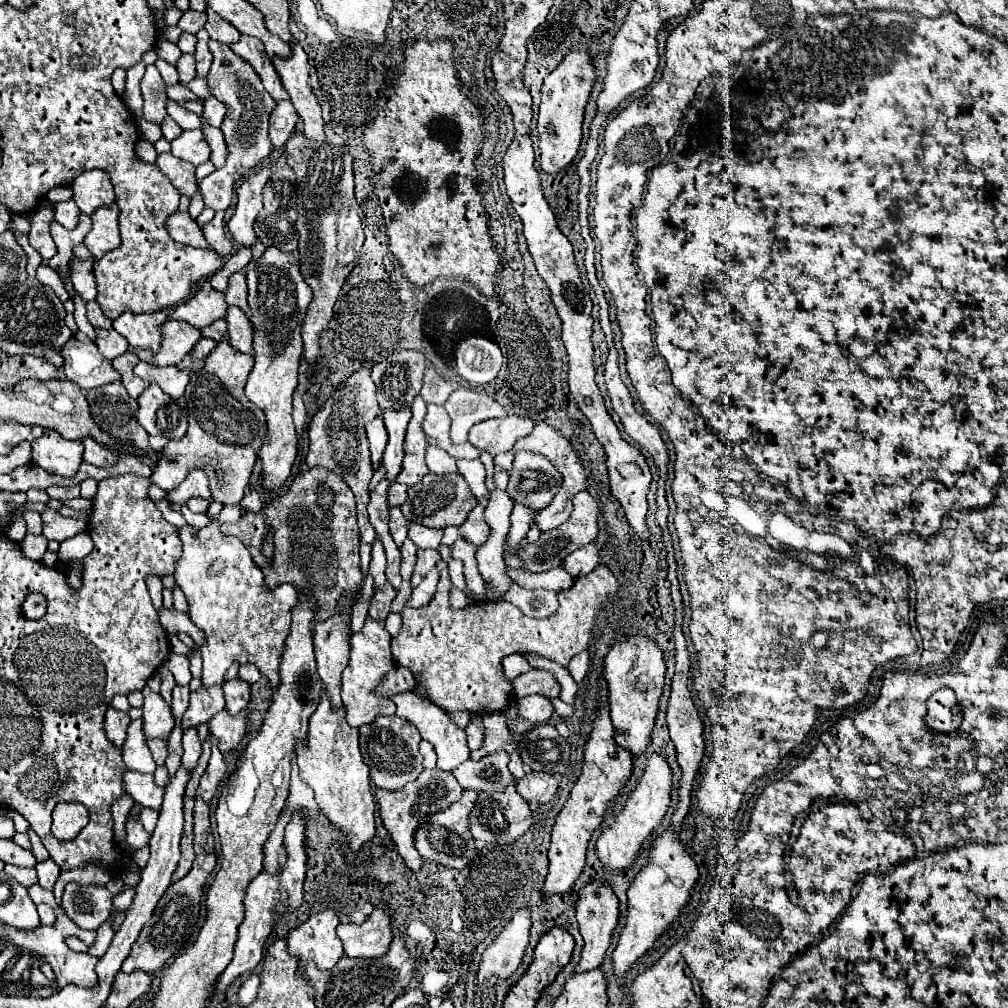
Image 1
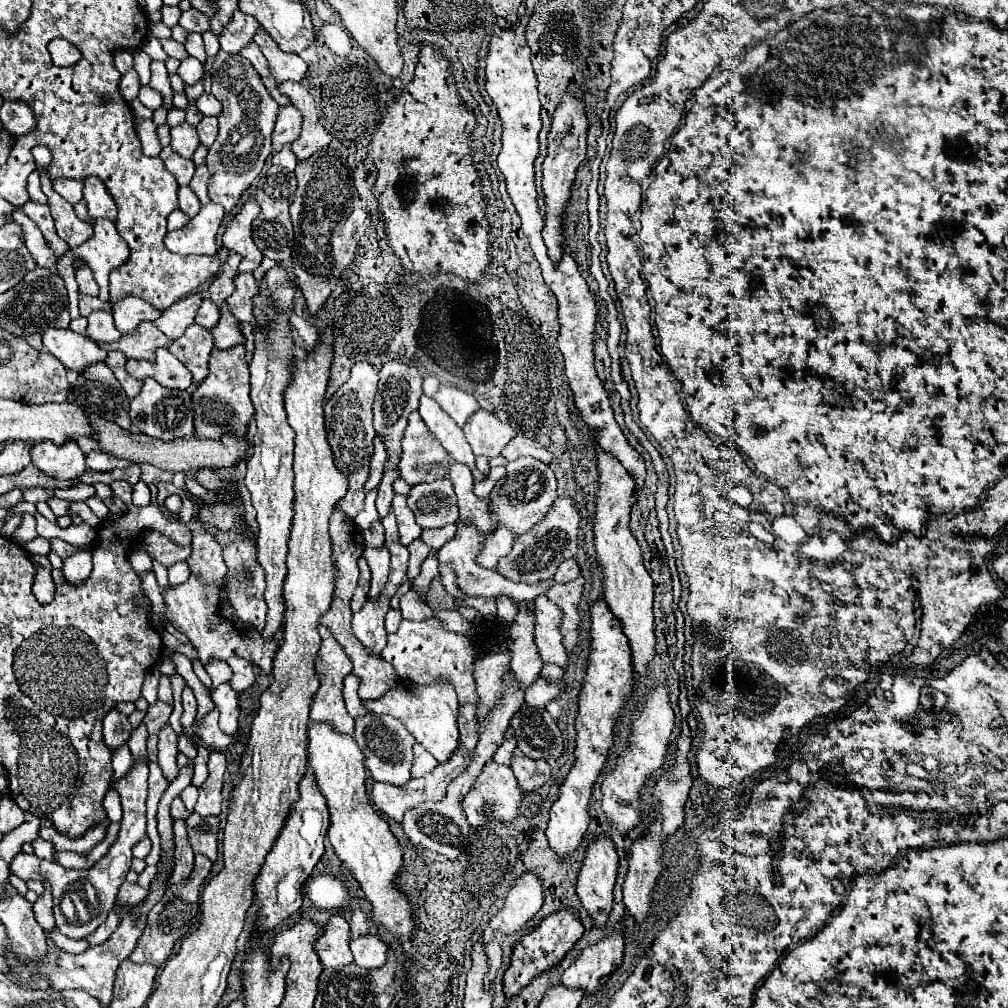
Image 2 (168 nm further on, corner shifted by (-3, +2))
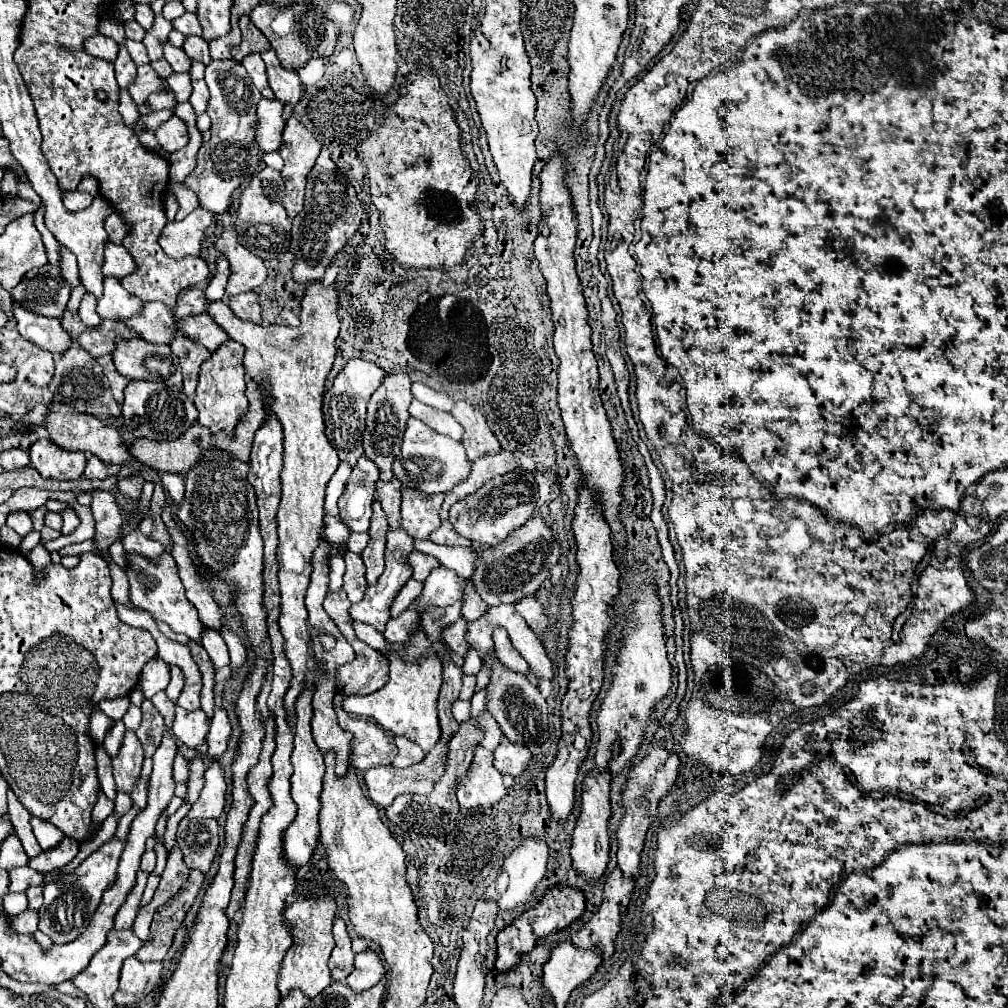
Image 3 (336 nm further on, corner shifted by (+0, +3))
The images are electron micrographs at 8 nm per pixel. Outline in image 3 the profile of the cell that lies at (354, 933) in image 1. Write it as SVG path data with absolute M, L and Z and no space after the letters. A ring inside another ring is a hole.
M365 951L355 957L355 971L345 979L345 985L349 985L355 993L361 993L381 981L385 975L385 967L377 953Z

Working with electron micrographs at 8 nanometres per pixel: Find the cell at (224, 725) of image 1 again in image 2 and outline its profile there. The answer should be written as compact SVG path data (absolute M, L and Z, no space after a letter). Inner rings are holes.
M214 710L202 718L202 722L198 726L198 734L202 738L202 744L206 748L214 748L214 750L224 750L234 740L234 736L222 734L222 730L218 726L218 710Z

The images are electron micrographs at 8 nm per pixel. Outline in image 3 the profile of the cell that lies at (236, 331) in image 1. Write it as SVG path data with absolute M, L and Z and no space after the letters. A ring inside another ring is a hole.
M195 315L195 317L183 317L183 319L175 319L175 331L177 335L183 333L187 339L203 345L205 349L209 349L211 353L223 343L227 341L227 333L223 333L223 329L219 329L219 325L215 325L215 321L207 315Z

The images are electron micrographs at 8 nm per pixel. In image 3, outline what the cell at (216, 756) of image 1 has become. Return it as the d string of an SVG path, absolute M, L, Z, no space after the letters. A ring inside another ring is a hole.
M213 763L205 771L205 787L199 799L191 805L187 817L191 819L217 819L225 807L225 779L219 763Z

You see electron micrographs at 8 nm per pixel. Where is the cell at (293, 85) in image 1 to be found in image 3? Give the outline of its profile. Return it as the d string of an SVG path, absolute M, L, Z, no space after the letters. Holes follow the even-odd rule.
M289 117L283 129L283 143L279 147L279 155L285 161L281 169L281 177L285 181L285 199L281 205L285 207L289 219L293 219L303 209L305 179L315 165L319 151L321 143L313 137L313 133L305 129L295 117Z

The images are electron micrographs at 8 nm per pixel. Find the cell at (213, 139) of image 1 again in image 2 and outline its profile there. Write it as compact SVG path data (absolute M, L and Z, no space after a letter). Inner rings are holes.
M202 118L200 124L196 126L198 128L198 136L200 136L200 142L210 148L218 136L218 120L216 118Z

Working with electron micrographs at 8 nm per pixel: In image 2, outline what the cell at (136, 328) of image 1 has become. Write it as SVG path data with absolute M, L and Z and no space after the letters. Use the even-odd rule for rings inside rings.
M128 296L116 304L112 304L112 316L114 324L122 334L136 334L138 324L142 320L156 320L162 312L154 310L148 302L136 296Z

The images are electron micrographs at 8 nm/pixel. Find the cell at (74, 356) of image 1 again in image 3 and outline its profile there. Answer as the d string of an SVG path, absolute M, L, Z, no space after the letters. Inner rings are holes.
M13 305L13 317L17 319L17 331L21 333L21 337L33 341L41 349L57 355L63 353L63 349L69 349L71 337L61 327L59 319L31 313L29 309L23 309L23 305Z

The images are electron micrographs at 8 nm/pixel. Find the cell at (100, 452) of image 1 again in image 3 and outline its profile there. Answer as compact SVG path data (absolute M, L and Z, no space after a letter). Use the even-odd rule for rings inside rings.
M91 457L91 459L87 461L87 467L85 467L83 477L87 477L87 479L107 479L107 477L111 477L111 475L117 475L119 469L121 469L121 467L117 467L117 465L107 465L107 463L103 463L99 457Z

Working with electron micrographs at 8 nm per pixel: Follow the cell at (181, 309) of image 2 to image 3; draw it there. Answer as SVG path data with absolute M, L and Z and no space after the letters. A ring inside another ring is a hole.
M159 301L143 303L143 313L139 313L139 317L127 317L127 321L121 323L149 343L169 343L175 337L175 317L169 307Z

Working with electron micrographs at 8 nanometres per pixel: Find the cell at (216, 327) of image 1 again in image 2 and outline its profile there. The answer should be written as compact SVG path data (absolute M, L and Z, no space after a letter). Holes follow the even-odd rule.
M208 298L202 302L198 314L196 314L196 324L212 330L216 324L218 324L218 318L220 318L220 310L214 302L210 302Z

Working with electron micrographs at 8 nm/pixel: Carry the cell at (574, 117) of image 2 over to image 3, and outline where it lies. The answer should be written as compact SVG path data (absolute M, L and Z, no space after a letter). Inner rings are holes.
M553 157L541 171L541 211L543 219L539 223L539 235L535 239L535 257L539 261L541 273L547 281L547 295L551 299L553 325L555 325L555 353L559 357L559 409L561 419L571 441L571 449L577 455L579 467L587 475L587 483L591 489L601 493L603 515L613 531L613 545L617 549L617 557L621 557L621 547L625 545L625 531L619 521L619 505L621 505L621 483L623 483L623 465L619 461L617 445L611 433L611 425L607 421L605 409L599 397L599 373L597 361L591 353L591 329L587 325L587 309L581 293L581 283L575 273L573 247L577 239L575 215L571 213L571 193L563 181L565 177L565 159Z

